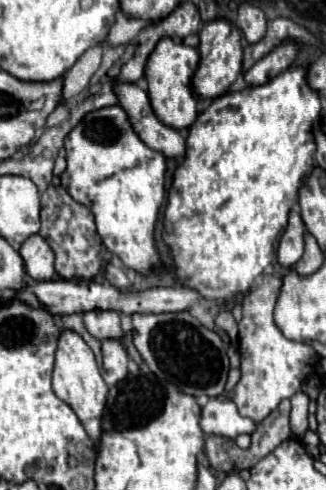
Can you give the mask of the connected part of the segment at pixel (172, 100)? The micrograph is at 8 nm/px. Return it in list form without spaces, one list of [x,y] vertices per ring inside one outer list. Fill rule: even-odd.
[[[162,37],[146,61],[144,77],[148,81],[150,105],[154,109],[154,115],[168,127],[174,127],[174,129],[190,127],[190,123],[194,123],[198,115],[196,111],[198,99],[190,89],[190,81],[198,67],[198,61],[200,61],[200,55],[194,47],[188,47],[182,41],[176,41],[170,37]]]

